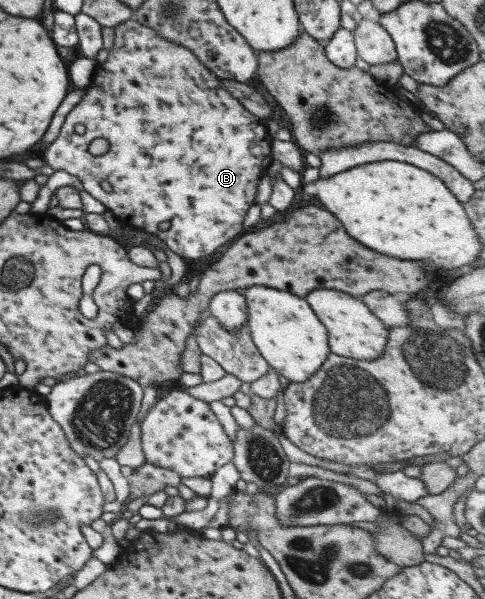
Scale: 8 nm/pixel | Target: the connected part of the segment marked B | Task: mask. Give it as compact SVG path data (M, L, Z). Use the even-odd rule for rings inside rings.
M125 20L113 29L114 42L108 50L106 61L96 63L91 83L85 89L85 93L77 102L71 102L71 107L63 113L59 133L43 151L43 162L54 171L64 170L64 172L76 176L80 180L84 192L88 192L94 200L98 200L102 206L105 206L105 210L112 212L121 226L147 231L148 234L162 240L166 247L180 258L197 259L208 256L216 248L222 246L226 240L230 240L240 232L242 218L244 218L246 210L254 204L257 182L273 161L271 138L267 133L265 120L246 111L240 102L223 89L217 76L200 64L200 61L188 49L162 39L152 28L148 28L136 20ZM76 126L82 126L84 132L77 134ZM94 138L104 138L108 141L108 149L102 155L93 156L88 153L88 144Z

